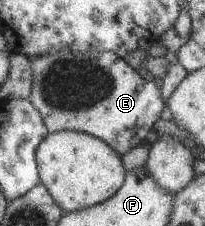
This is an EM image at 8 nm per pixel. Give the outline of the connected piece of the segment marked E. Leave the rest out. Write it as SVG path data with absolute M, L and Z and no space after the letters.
M59 49L39 57L30 57L32 88L28 102L39 112L49 133L56 131L76 131L86 133L105 142L114 152L122 155L140 144L144 137L152 137L152 124L156 122L165 102L160 99L159 89L151 77L130 67L112 51L70 51Z

